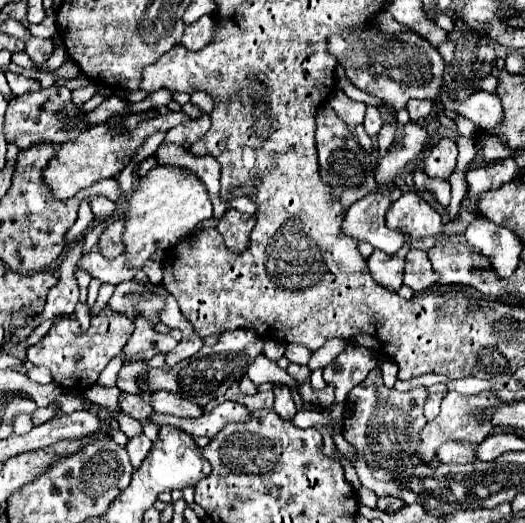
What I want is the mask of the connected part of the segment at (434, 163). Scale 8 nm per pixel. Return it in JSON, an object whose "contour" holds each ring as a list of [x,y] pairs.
{"contour":[[[443,138],[436,143],[425,160],[425,172],[433,178],[447,180],[451,170],[456,166],[458,149],[454,141]]]}

